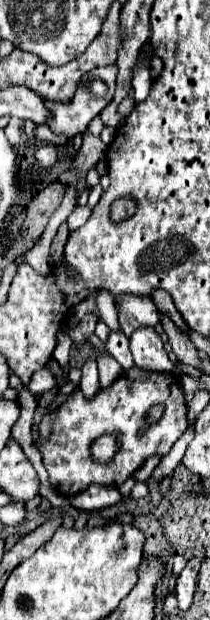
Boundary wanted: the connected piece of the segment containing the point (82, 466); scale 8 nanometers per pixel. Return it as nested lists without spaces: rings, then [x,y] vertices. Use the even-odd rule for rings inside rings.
[[[138,367],[124,371],[110,387],[102,389],[94,399],[86,399],[80,389],[76,389],[66,403],[62,403],[54,413],[48,413],[40,423],[40,439],[36,447],[42,453],[44,467],[50,473],[50,483],[56,491],[70,497],[90,485],[122,485],[134,471],[146,461],[146,457],[158,453],[166,455],[172,445],[182,437],[188,427],[186,421],[186,401],[180,381],[170,373],[140,371]],[[162,403],[166,407],[164,417],[142,431],[144,417],[152,405]],[[102,435],[116,437],[116,453],[106,465],[92,459],[90,447]]]

